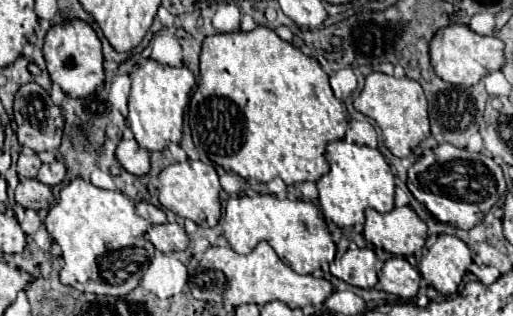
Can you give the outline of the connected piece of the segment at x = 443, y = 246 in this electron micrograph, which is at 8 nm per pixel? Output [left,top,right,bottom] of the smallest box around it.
[419,235,471,295]

